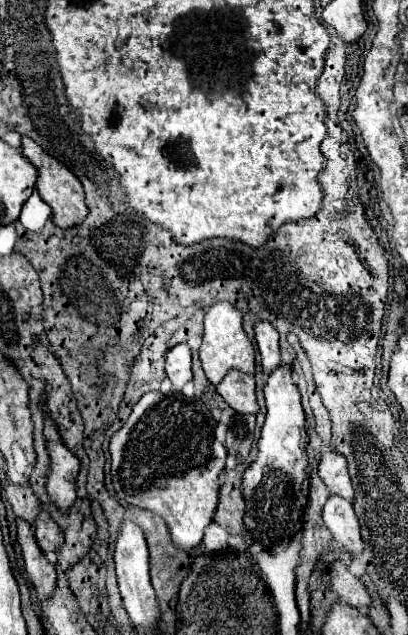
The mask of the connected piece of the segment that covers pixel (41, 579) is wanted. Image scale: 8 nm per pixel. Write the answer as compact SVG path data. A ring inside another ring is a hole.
M17 517L17 541L23 549L25 571L31 577L31 583L35 585L39 601L43 601L55 591L55 583L57 583L55 565L51 565L45 559L45 553L39 549L37 541L35 541L31 525L21 517Z

